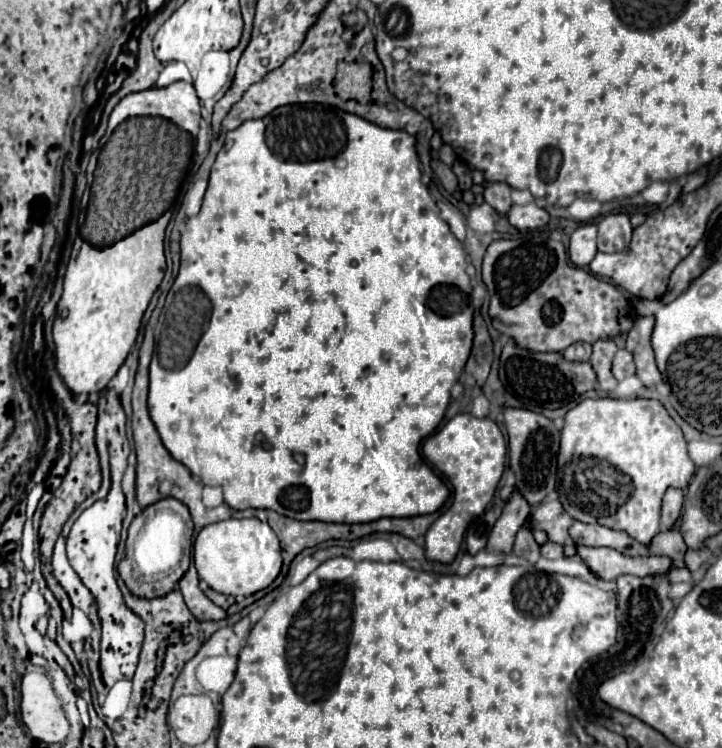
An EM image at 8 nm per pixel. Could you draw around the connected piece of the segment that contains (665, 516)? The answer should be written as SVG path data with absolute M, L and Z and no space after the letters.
M668 489L662 501L662 529L672 529L680 517L684 503L684 491L682 489Z

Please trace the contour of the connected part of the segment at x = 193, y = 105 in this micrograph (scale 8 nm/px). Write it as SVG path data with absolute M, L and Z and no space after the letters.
M176 81L176 83L172 83L168 87L162 87L162 89L152 87L152 89L146 89L144 93L130 93L128 97L124 97L124 101L120 101L114 107L108 125L120 125L124 119L136 117L136 115L158 115L158 117L164 117L164 119L176 123L180 129L196 135L198 133L198 123L200 123L200 101L196 97L196 91L194 91L192 83Z

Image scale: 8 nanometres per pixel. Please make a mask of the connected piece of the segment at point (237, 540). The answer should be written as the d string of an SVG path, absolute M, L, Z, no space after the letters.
M226 519L206 525L194 541L194 565L200 579L224 595L252 595L266 589L280 573L282 549L276 533L260 519Z

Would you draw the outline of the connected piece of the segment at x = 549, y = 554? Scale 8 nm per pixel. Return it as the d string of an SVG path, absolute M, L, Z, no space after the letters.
M548 541L548 543L542 545L542 557L546 557L546 559L560 559L560 557L564 557L564 547L558 545L558 543Z

